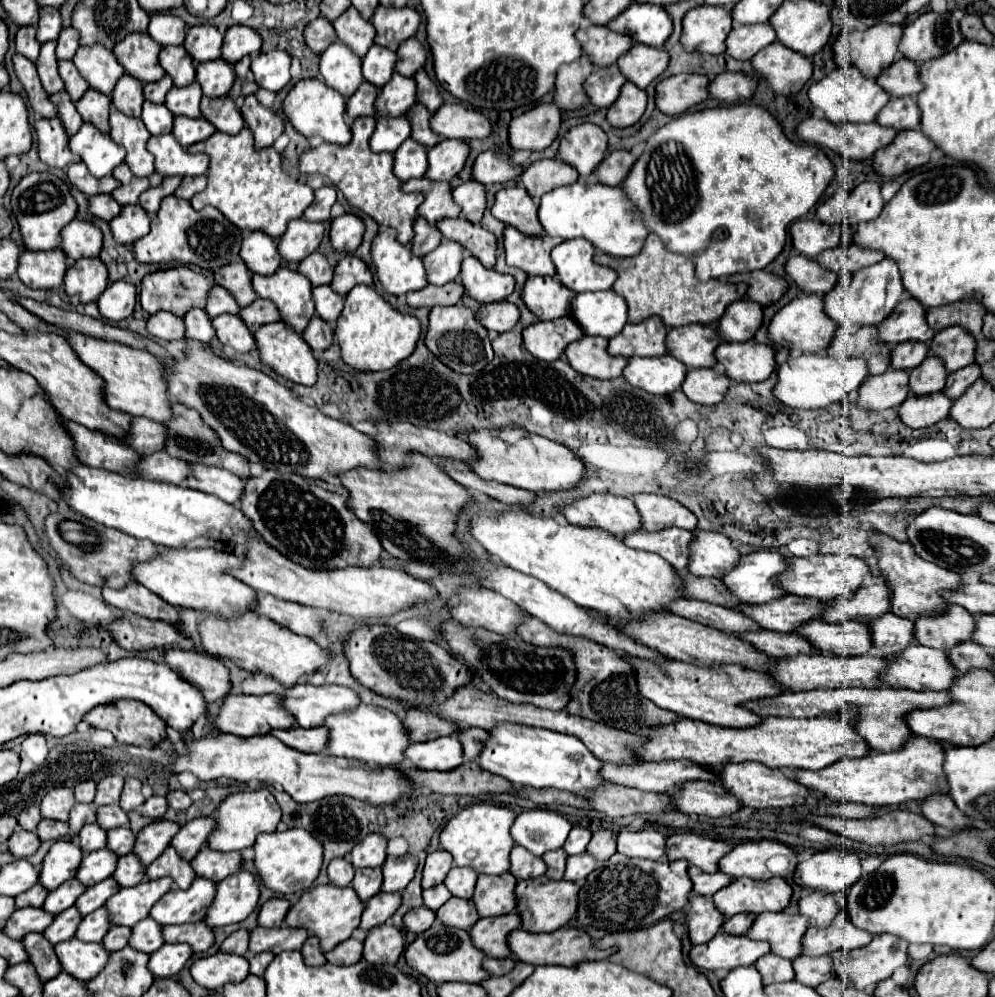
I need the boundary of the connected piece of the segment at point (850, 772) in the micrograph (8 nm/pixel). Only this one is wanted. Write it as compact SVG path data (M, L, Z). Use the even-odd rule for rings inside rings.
M911 737L901 749L891 753L867 753L859 759L839 759L833 765L827 765L819 771L809 769L793 769L795 781L803 787L815 791L819 797L831 801L853 801L853 803L869 803L869 805L897 805L903 801L919 801L931 793L947 793L947 779L943 773L943 747L927 737Z

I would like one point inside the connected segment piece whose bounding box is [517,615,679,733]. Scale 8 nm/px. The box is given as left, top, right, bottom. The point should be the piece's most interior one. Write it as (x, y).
(614, 701)

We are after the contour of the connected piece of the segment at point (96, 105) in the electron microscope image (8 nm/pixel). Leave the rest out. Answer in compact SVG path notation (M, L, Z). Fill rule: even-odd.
M89 89L79 101L77 101L77 111L83 115L83 121L93 123L99 127L103 133L109 133L109 111L111 111L111 99L103 95L101 91Z

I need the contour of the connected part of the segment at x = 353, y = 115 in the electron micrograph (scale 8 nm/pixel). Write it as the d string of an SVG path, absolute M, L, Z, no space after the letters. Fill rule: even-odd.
M363 83L353 97L349 97L347 101L347 115L349 119L357 119L363 115L371 115L375 117L375 99L379 95L379 89L371 83Z

